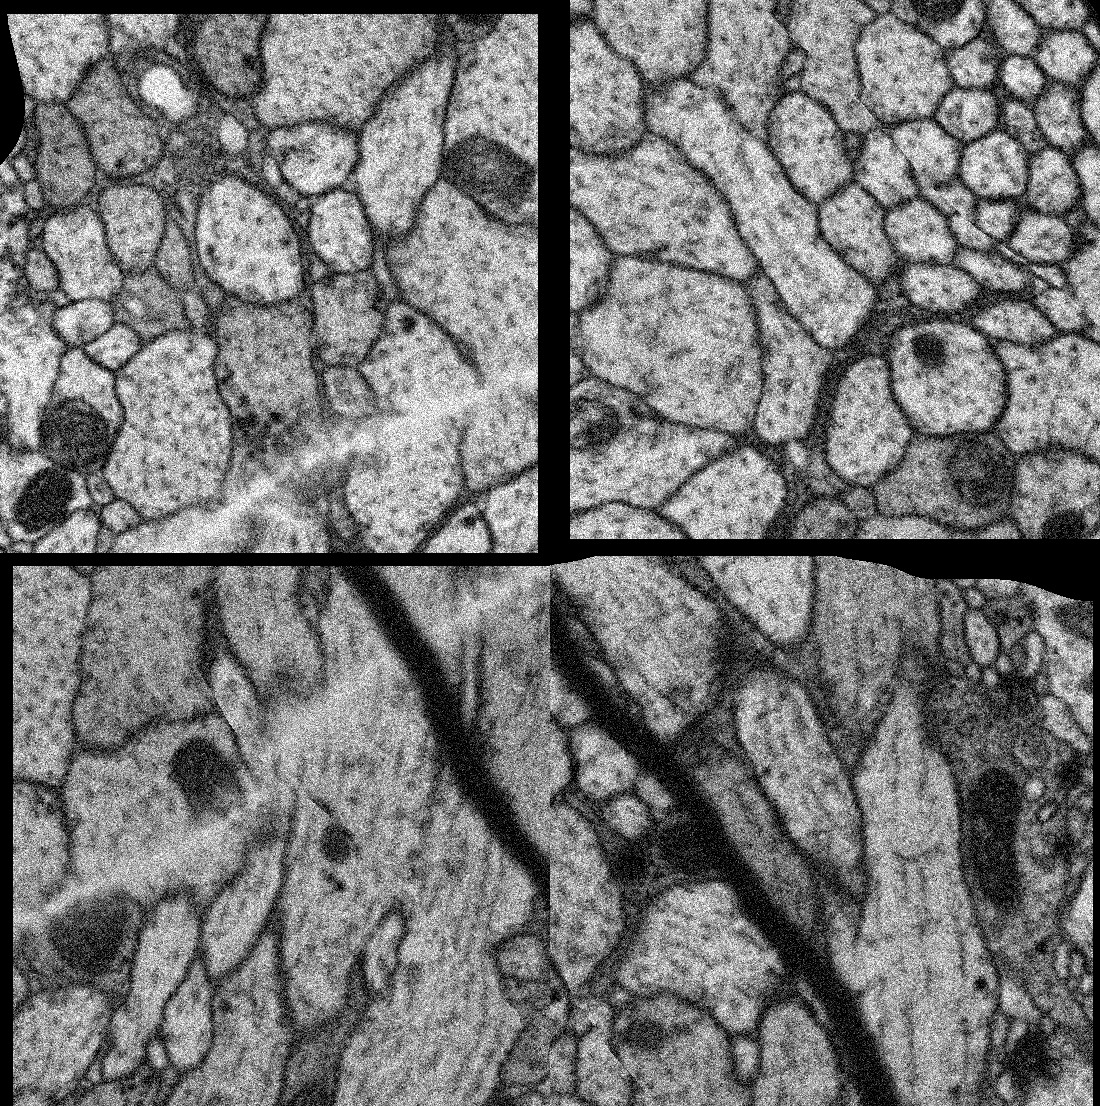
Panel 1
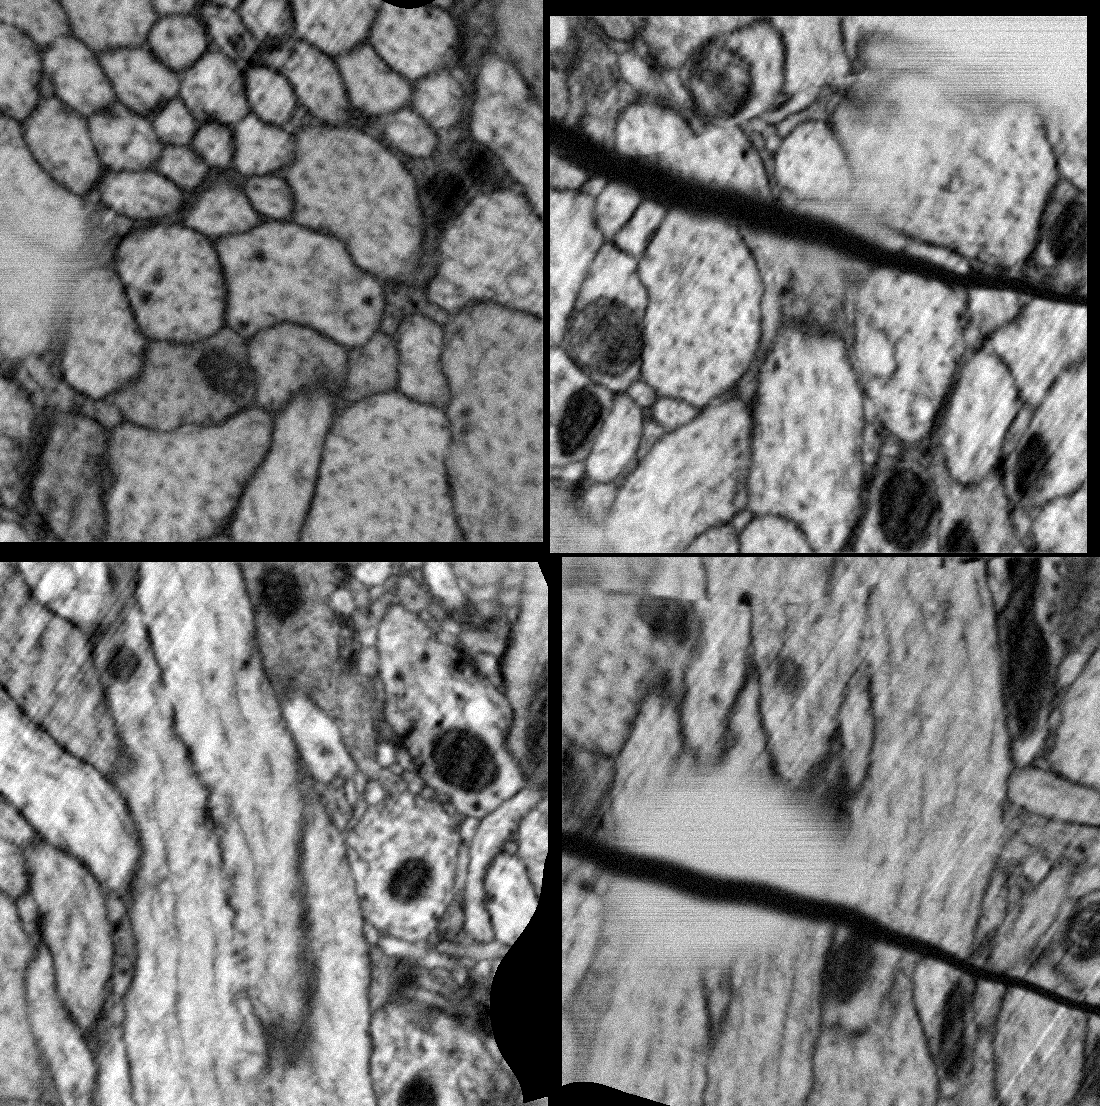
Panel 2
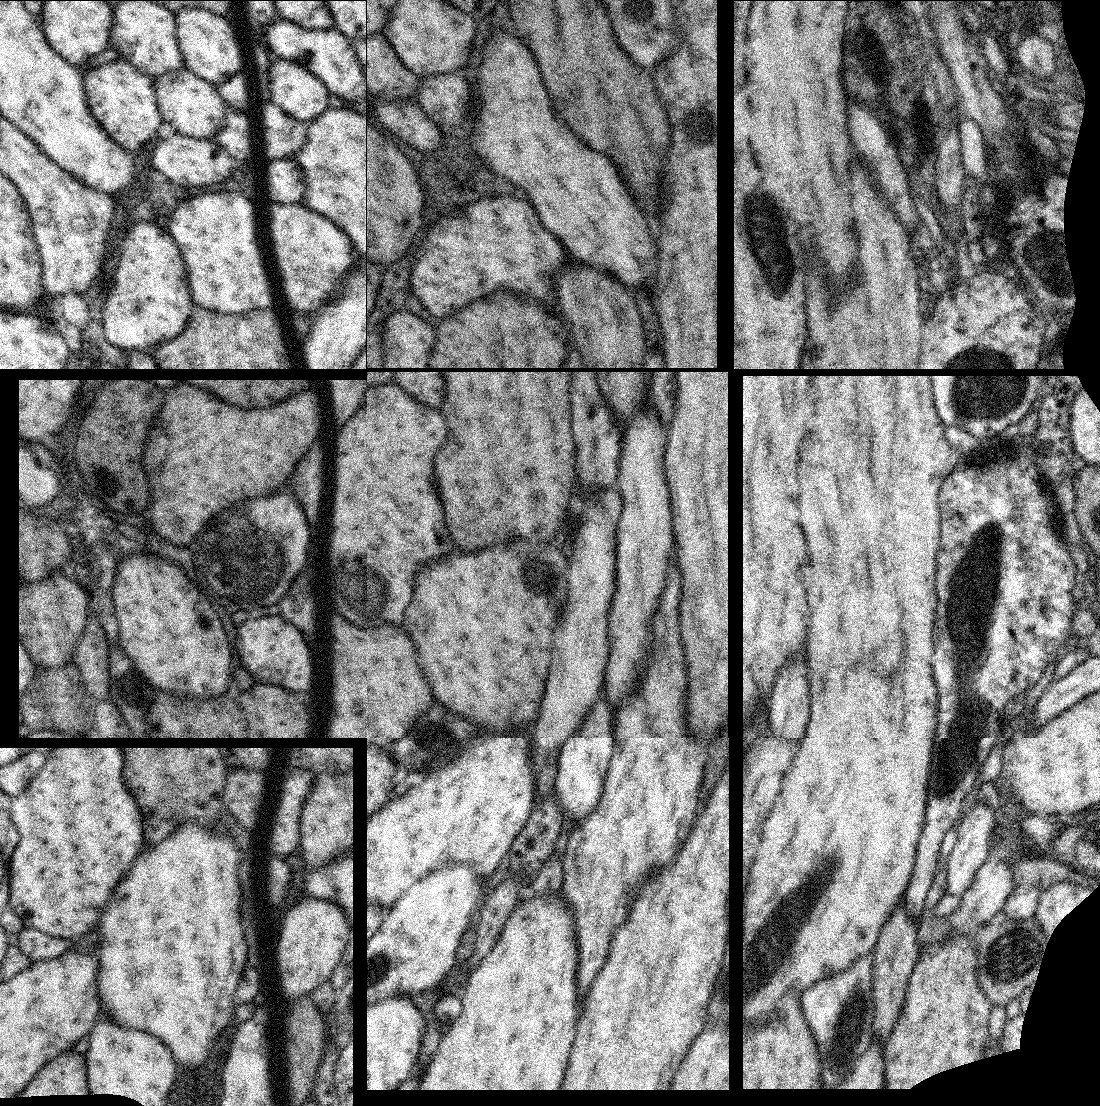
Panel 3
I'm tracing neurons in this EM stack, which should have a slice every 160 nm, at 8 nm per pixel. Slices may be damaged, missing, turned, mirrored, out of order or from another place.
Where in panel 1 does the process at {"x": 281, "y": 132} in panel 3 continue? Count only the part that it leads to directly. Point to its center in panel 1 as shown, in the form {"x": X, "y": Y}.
{"x": 1043, "y": 239}

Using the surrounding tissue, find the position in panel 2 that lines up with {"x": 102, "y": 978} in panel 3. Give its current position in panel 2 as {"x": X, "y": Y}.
{"x": 736, "y": 442}

